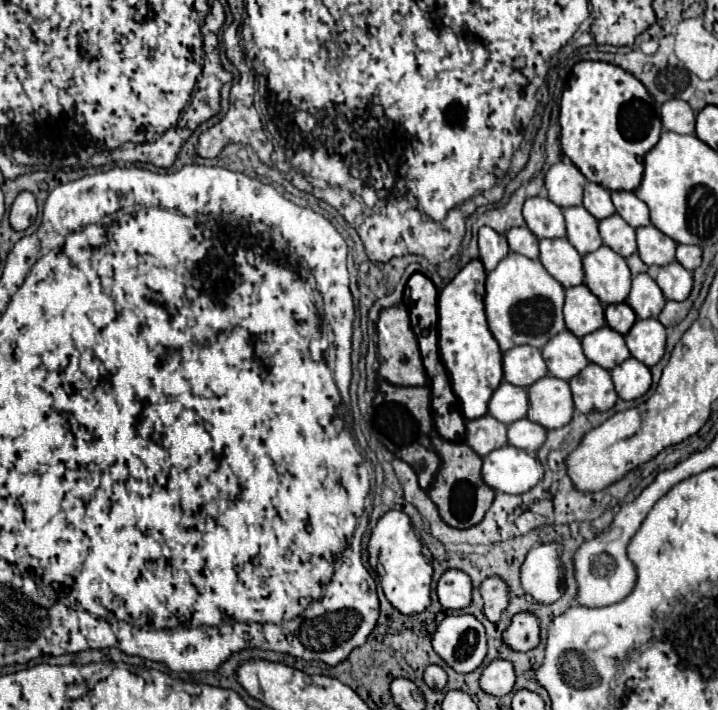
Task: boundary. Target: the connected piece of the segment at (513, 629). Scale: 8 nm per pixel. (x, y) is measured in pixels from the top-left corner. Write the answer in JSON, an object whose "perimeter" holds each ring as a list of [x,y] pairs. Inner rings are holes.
{"perimeter":[[[520,612],[504,632],[504,642],[516,652],[528,652],[540,644],[540,620],[532,612]]]}

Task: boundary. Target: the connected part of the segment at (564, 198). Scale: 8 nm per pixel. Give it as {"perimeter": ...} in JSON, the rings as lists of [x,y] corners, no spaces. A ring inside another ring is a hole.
{"perimeter":[[[570,162],[554,164],[546,174],[548,198],[560,208],[580,206],[584,184],[586,184],[584,174]]]}

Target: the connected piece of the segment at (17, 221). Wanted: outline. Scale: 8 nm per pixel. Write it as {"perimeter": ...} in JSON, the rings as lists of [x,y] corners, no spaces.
{"perimeter":[[[20,192],[10,208],[10,224],[14,230],[26,230],[38,214],[36,196],[32,192]]]}

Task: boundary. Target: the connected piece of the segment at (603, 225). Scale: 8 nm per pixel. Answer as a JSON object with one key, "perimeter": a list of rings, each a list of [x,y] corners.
{"perimeter":[[[612,214],[600,222],[600,236],[606,246],[624,258],[636,252],[636,230],[620,214]]]}

